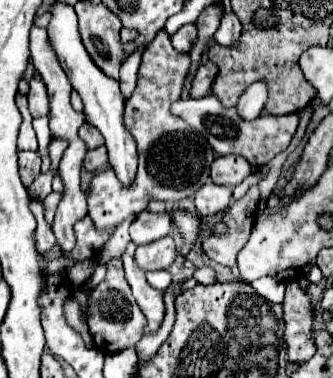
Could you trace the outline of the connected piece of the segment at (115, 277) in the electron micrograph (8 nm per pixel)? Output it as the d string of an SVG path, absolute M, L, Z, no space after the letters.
M112 259L108 265L104 281L88 293L88 325L90 335L94 339L94 345L98 351L110 355L118 353L130 347L136 347L136 343L142 339L142 329L146 327L146 317L142 309L138 309L138 303L134 301L130 293L130 285L126 283L122 261Z

